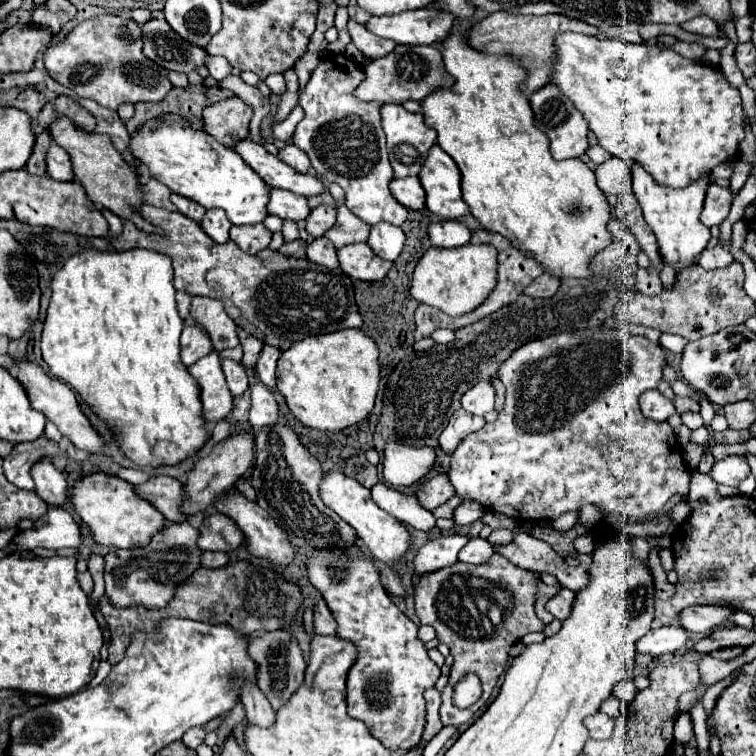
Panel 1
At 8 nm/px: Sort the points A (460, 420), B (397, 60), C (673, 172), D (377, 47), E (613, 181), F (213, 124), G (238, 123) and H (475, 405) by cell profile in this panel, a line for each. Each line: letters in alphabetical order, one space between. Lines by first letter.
A
B
C
D
E
F G
H

